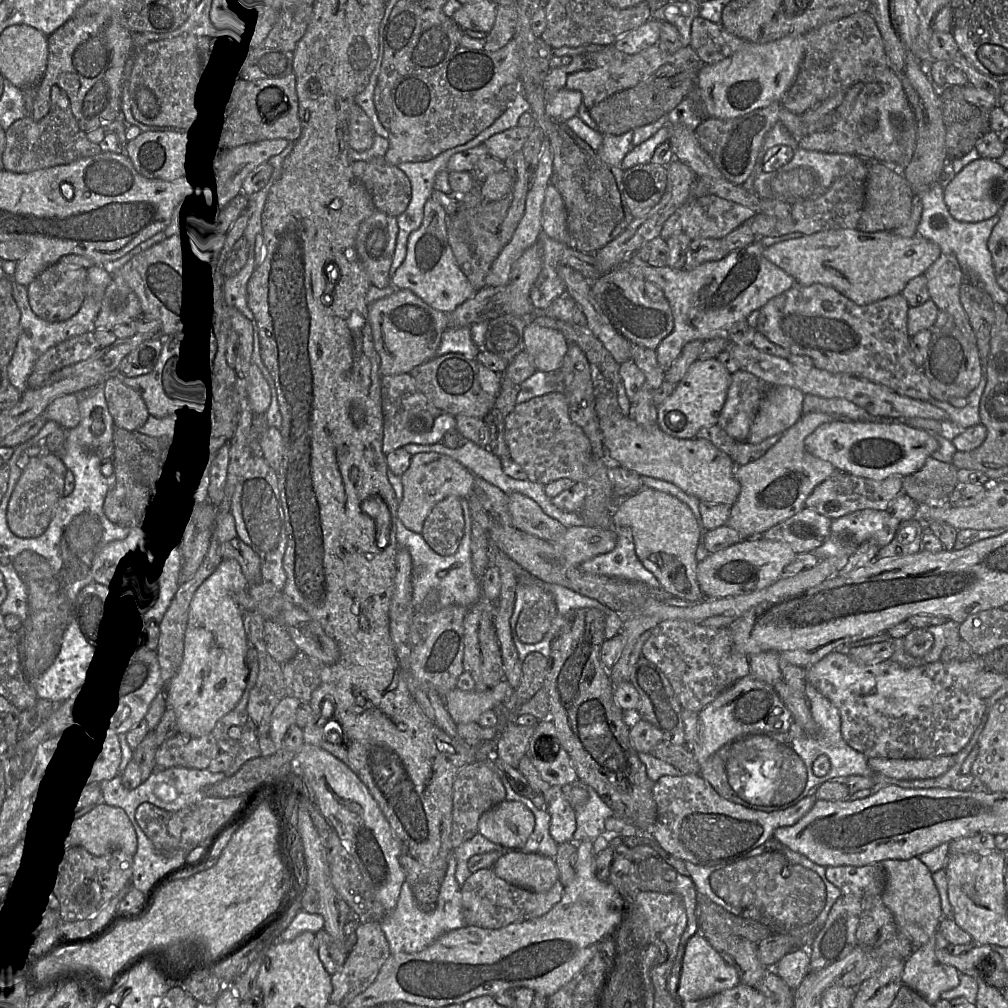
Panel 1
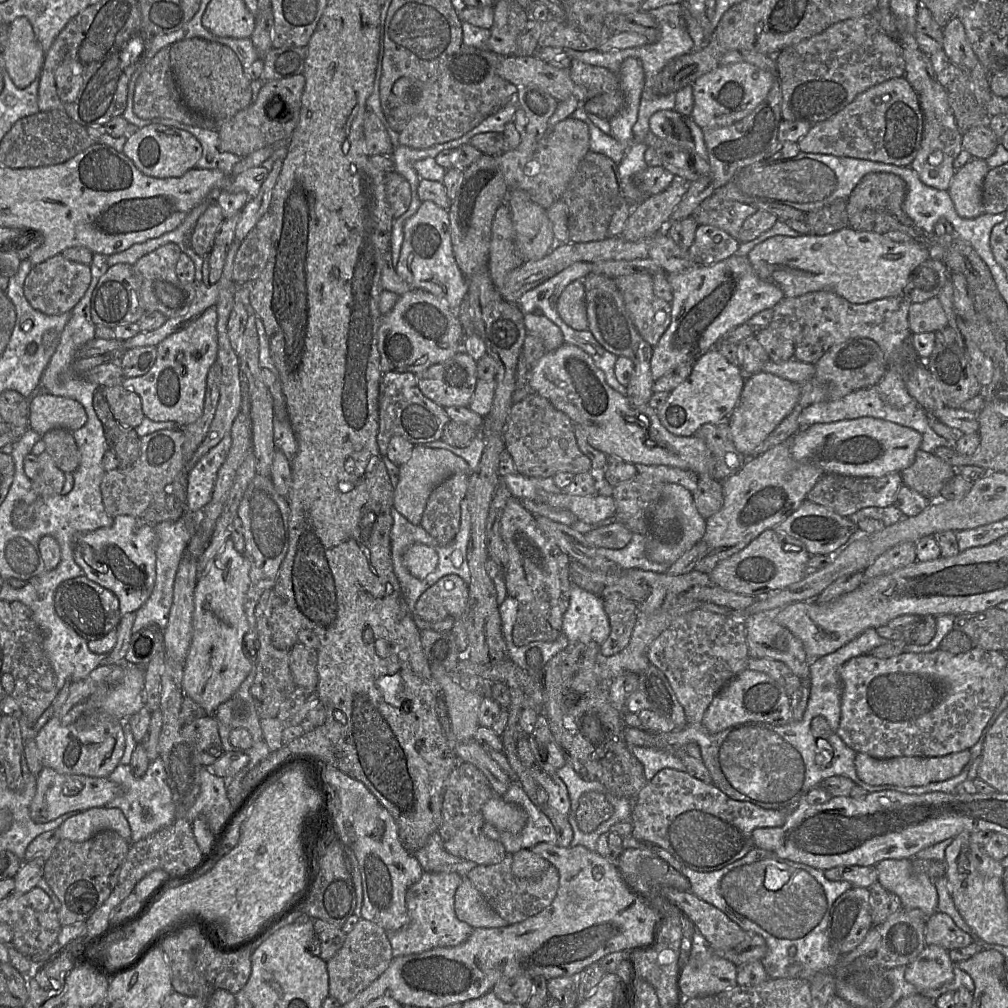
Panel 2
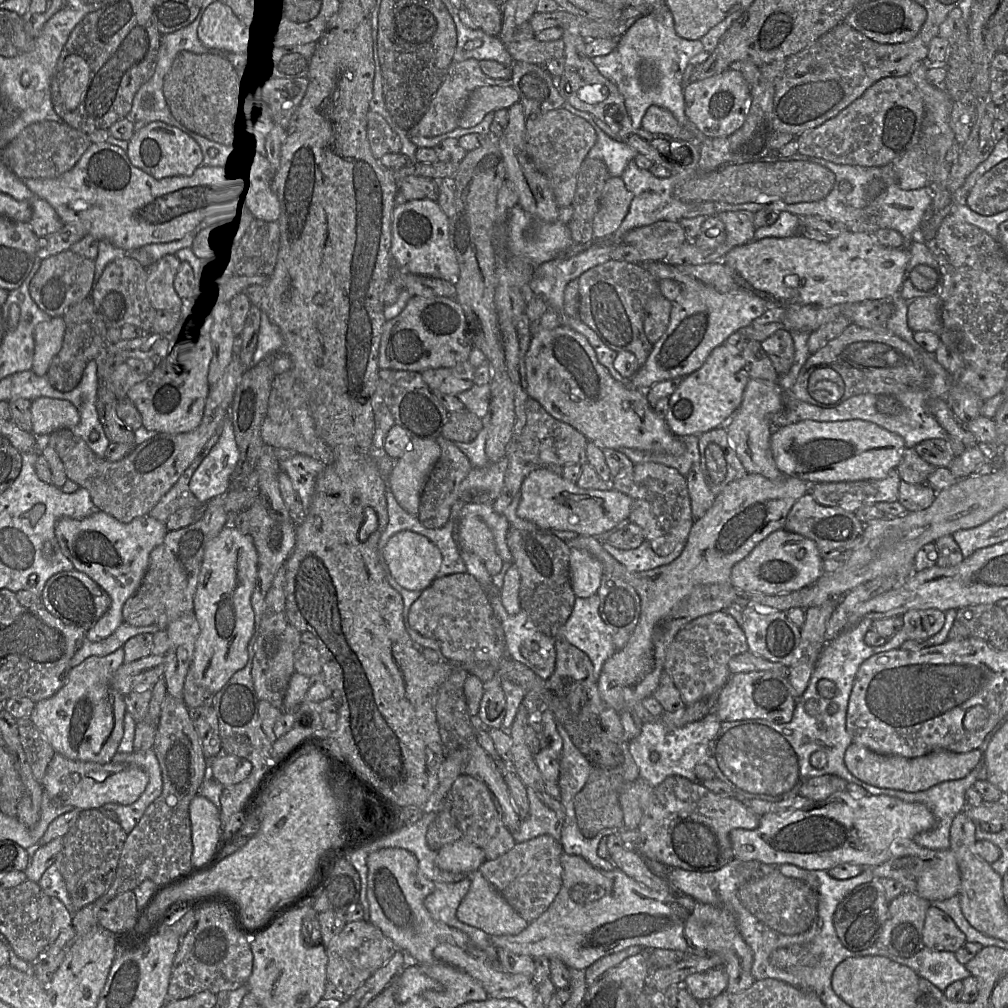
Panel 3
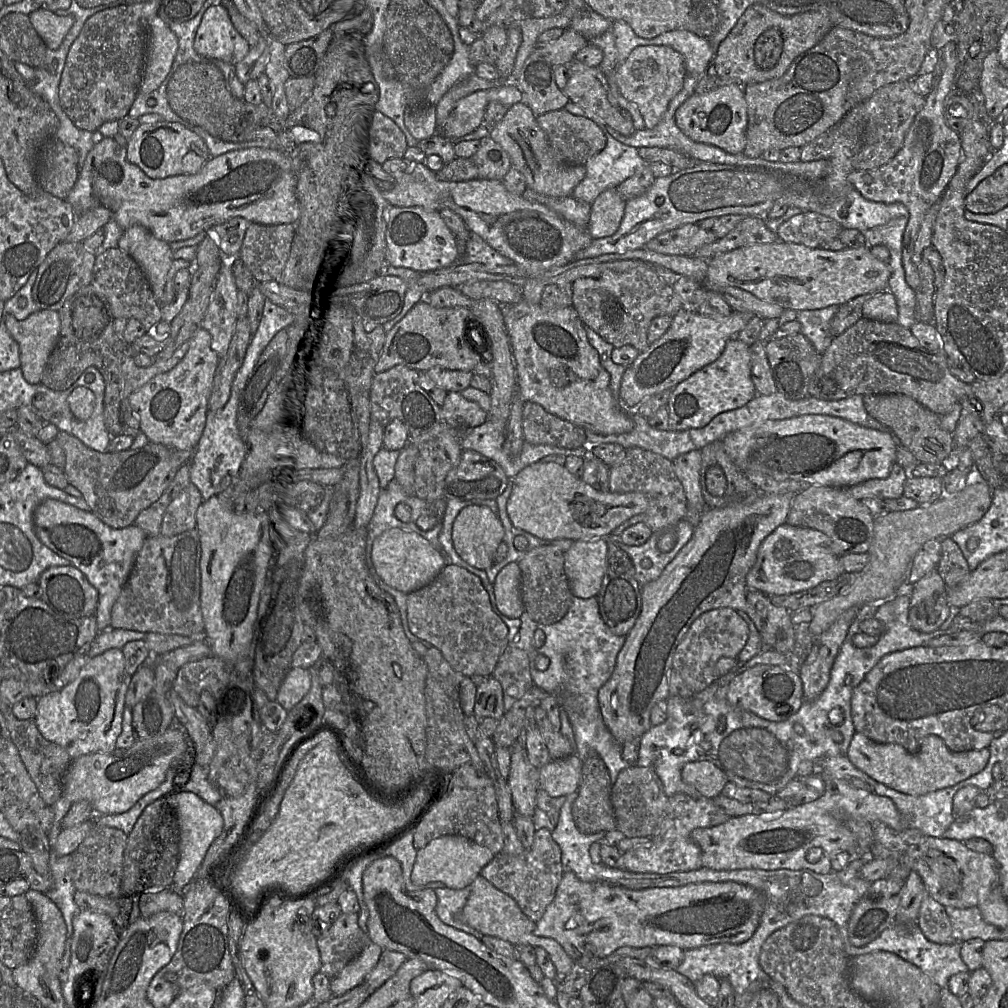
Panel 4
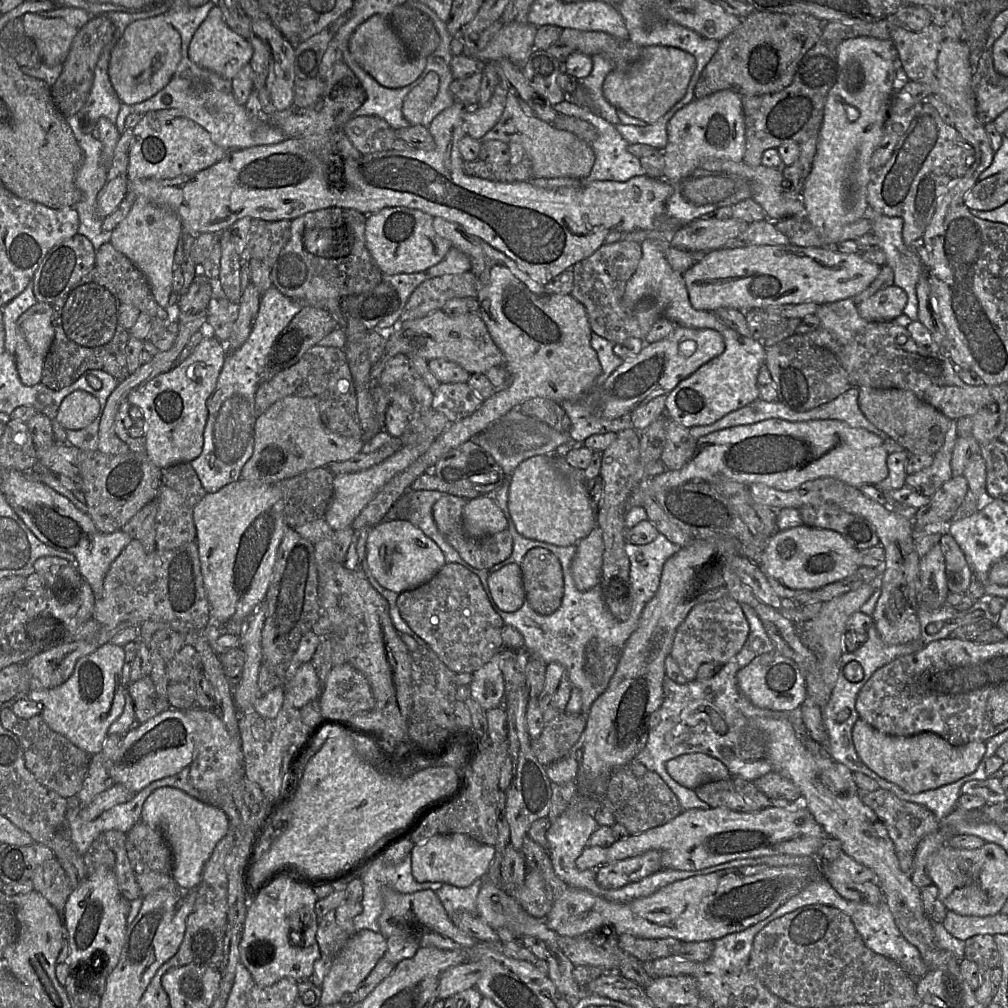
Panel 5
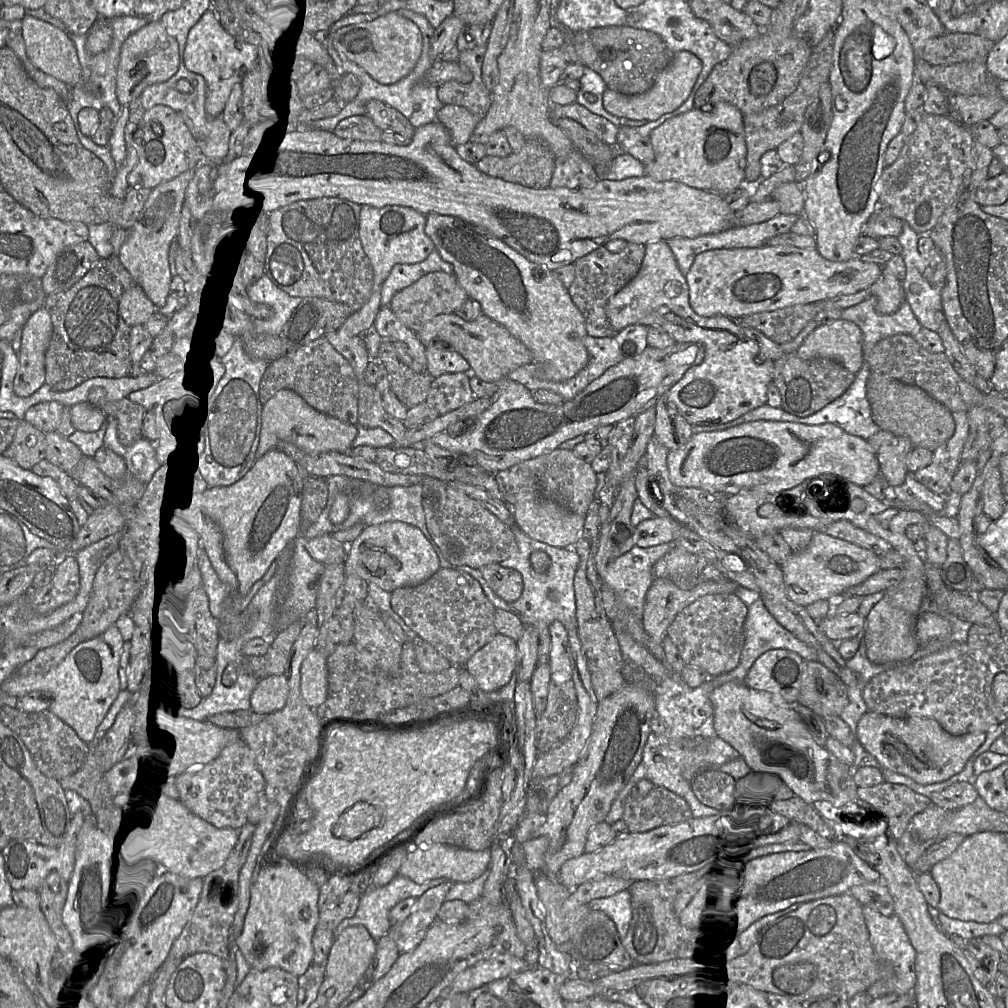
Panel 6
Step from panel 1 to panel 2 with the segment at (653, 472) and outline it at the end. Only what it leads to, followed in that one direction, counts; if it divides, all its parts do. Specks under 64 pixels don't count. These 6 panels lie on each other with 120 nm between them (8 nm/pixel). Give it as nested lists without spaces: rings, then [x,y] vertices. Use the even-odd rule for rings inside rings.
[[[564,342],[556,350],[546,352],[530,367],[528,385],[532,393],[549,400],[557,410],[567,415],[575,426],[580,427],[591,446],[608,456],[617,457],[633,465],[666,465],[691,470],[698,476],[712,476],[714,458],[703,440],[697,436],[683,437],[672,434],[662,425],[657,411],[649,404],[632,406],[626,395],[608,385],[604,372],[595,365],[591,356],[575,345]]]

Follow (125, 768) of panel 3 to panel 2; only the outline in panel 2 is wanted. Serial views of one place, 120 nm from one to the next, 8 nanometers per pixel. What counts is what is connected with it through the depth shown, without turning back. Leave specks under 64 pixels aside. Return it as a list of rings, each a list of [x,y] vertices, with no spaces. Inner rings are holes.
[[[43,767],[36,777],[36,792],[30,804],[30,817],[36,823],[49,822],[67,812],[105,807],[106,803],[122,794],[122,788],[106,777],[60,774]]]

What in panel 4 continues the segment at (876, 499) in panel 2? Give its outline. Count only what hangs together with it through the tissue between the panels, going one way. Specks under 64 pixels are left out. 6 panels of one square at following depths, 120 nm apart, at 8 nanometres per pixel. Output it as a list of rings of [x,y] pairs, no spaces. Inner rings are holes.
[[[895,462],[887,478],[869,479],[854,486],[845,487],[844,489],[857,500],[867,497],[894,499],[903,495],[904,484],[908,477],[910,477],[910,474]]]

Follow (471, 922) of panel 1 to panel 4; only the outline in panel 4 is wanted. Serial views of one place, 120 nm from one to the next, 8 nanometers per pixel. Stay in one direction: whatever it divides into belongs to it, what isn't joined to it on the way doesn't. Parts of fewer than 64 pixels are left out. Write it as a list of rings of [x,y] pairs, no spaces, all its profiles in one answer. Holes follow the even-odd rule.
[[[547,828],[535,831],[531,848],[521,854],[500,852],[481,870],[480,874],[503,893],[516,901],[522,912],[532,921],[538,922],[555,897],[564,868],[561,849]]]

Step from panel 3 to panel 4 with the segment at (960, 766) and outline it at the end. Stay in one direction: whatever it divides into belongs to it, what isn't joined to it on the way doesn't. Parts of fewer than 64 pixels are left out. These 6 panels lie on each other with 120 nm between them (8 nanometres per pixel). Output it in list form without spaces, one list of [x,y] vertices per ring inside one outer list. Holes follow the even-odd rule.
[[[855,732],[848,748],[848,758],[855,767],[876,781],[908,795],[923,795],[954,786],[982,771],[989,756],[988,748],[953,752],[936,735],[924,737],[915,754],[899,744],[878,743],[859,732]]]

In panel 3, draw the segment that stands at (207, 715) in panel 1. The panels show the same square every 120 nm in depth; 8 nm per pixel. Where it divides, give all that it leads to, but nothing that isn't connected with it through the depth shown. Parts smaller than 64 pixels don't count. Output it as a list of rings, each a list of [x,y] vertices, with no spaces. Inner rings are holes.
[[[226,525],[206,546],[194,596],[194,614],[200,627],[189,672],[197,684],[213,694],[248,661],[248,643],[255,614],[251,604],[258,574],[258,553],[252,536]]]

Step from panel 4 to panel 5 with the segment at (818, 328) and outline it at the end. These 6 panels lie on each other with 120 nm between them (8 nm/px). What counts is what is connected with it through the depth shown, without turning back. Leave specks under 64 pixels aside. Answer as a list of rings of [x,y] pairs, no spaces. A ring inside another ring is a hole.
[[[852,298],[819,305],[815,315],[820,320],[820,327],[829,330],[835,336],[836,340],[841,346],[852,341],[869,322],[860,317],[857,305],[854,303]]]

